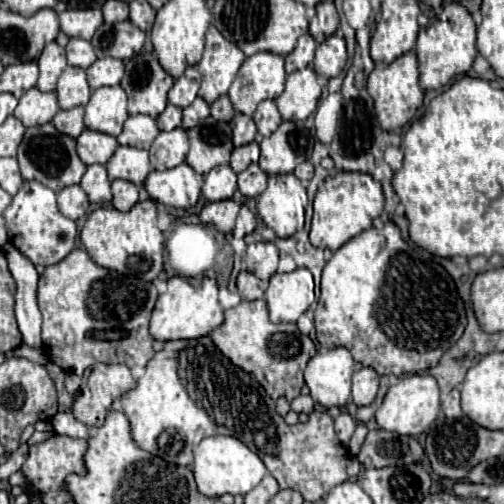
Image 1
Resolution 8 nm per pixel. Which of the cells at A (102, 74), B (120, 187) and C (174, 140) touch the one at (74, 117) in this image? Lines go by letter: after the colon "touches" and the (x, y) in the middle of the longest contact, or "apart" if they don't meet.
A: apart
B: apart
C: apart

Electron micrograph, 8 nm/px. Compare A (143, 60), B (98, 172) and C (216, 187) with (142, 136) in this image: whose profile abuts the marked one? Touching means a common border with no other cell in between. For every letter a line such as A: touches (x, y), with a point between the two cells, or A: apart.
A: touches (143, 113)
B: apart
C: apart

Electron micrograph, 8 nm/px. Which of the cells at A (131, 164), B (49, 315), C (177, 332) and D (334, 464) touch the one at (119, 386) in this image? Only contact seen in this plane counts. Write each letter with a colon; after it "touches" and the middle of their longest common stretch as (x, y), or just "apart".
A: apart
B: touches (111, 363)
C: apart
D: touches (130, 389)

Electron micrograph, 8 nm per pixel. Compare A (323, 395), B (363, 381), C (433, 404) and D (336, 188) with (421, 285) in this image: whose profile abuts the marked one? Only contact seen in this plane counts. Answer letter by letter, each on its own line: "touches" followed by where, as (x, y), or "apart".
A: touches (347, 349)
B: touches (373, 369)
C: touches (410, 374)
D: touches (351, 238)

